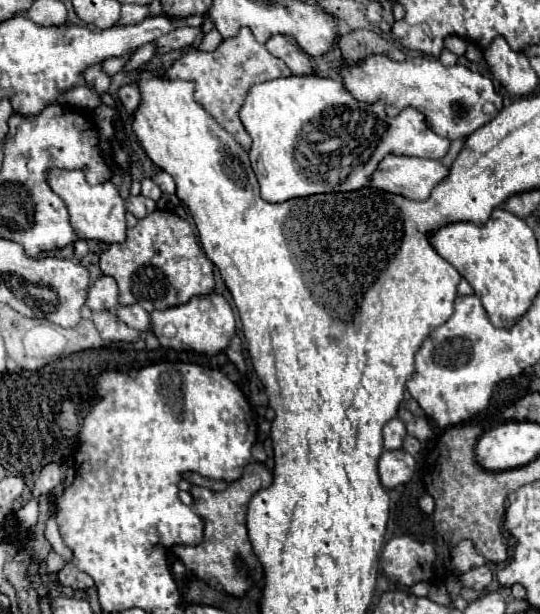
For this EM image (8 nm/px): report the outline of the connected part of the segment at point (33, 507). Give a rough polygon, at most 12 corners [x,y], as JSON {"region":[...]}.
{"region":[[29,501],[17,511],[17,519],[25,529],[37,525],[39,503]]}

